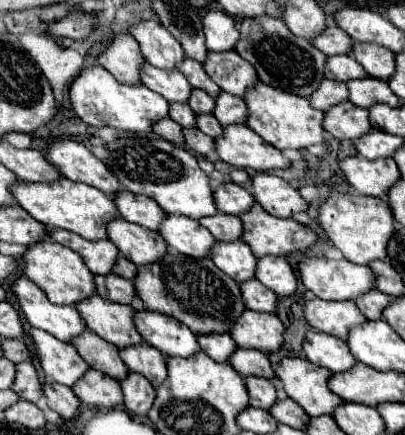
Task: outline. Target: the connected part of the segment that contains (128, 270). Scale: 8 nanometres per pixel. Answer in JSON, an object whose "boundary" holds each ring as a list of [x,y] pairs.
{"boundary":[[[120,256],[118,262],[116,262],[116,268],[114,268],[114,274],[122,276],[122,278],[126,278],[126,280],[134,280],[136,274],[138,274],[138,268],[136,268],[134,262],[130,262],[128,258]]]}

